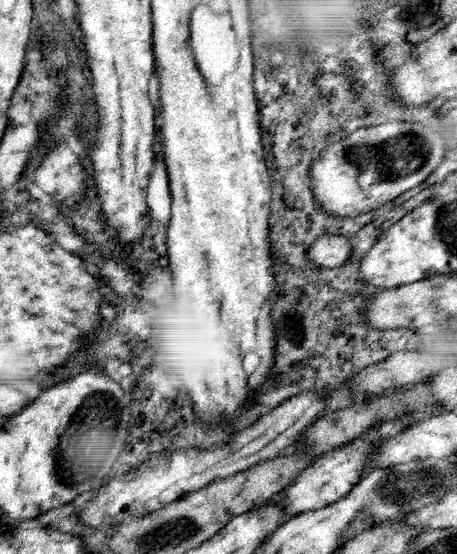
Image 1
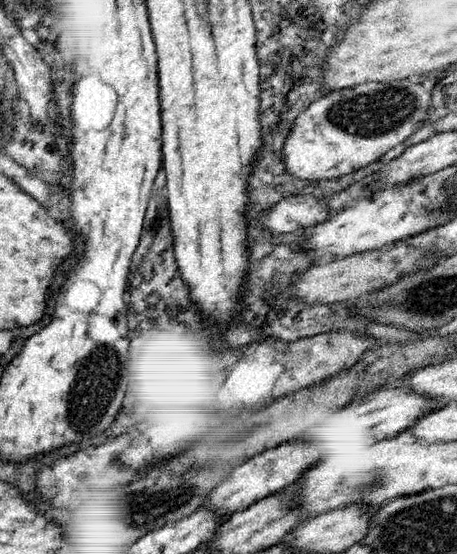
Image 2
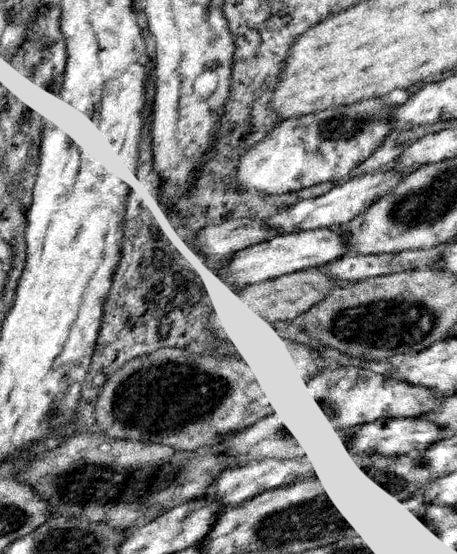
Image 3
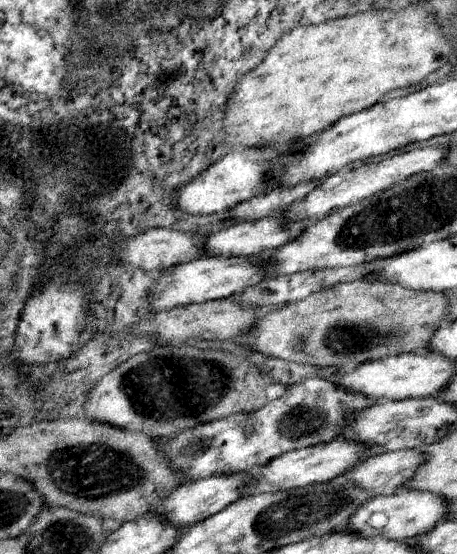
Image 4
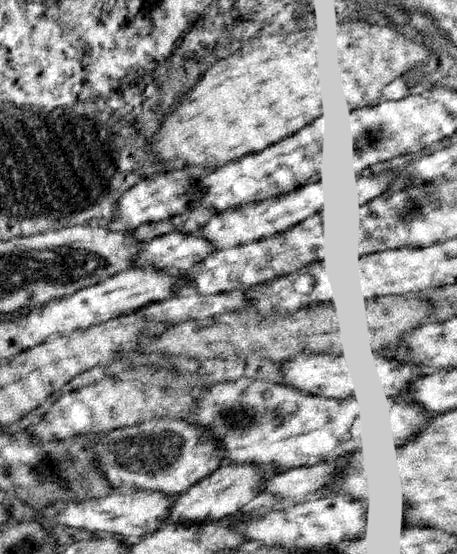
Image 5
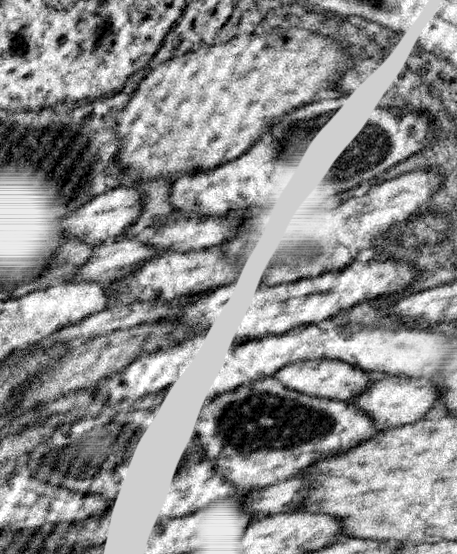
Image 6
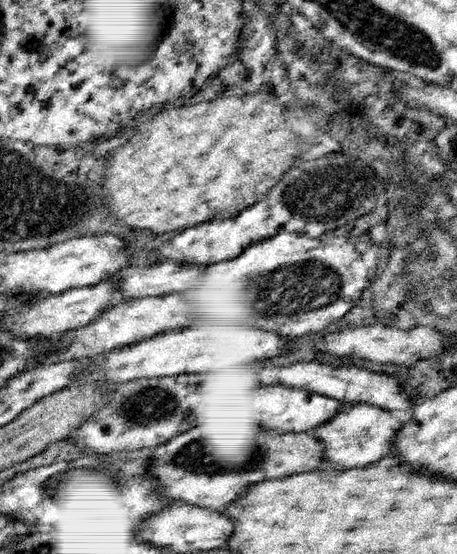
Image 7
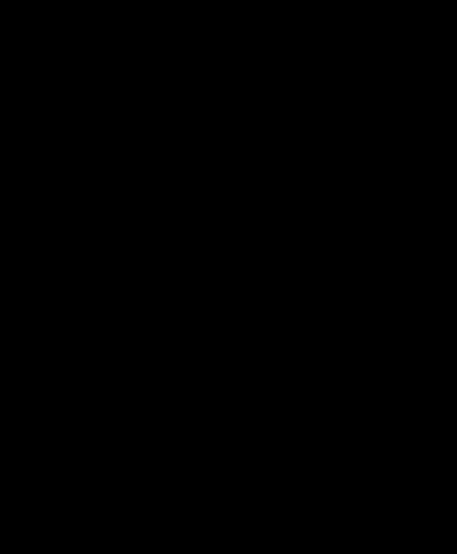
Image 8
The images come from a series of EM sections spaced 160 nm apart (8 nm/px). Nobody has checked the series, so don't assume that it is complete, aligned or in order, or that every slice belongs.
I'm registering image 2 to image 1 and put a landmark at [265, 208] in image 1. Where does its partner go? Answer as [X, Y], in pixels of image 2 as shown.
[266, 168]

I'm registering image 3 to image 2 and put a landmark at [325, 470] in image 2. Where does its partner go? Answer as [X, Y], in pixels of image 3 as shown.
[289, 499]

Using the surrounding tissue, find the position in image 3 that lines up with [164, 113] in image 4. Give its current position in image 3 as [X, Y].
[173, 105]

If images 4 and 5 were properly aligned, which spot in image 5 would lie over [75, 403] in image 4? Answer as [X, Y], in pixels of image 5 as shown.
[63, 404]

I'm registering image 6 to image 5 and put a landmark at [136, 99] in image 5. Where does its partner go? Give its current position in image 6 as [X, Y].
[139, 89]

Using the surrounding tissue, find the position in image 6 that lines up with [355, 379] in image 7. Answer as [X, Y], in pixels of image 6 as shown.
[349, 344]

